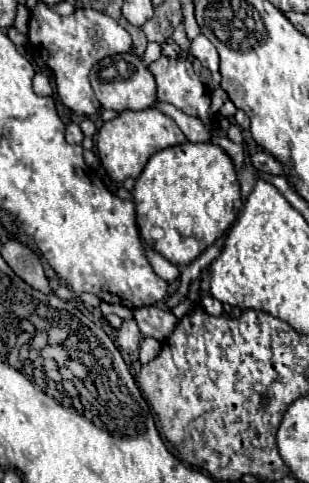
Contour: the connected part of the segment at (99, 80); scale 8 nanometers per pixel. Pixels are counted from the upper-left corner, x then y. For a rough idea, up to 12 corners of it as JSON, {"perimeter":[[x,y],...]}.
{"perimeter":[[107,56],[91,68],[101,108],[145,110],[155,78],[139,56]]}

